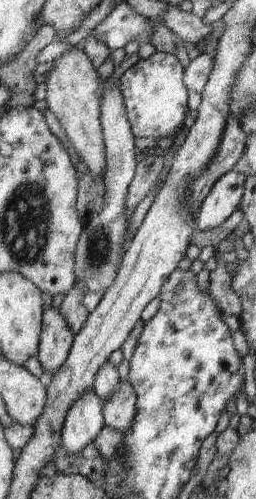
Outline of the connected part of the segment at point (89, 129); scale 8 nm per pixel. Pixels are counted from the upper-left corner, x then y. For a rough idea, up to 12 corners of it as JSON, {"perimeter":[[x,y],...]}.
{"perimeter":[[74,46],[35,65],[47,109],[95,178],[104,177],[101,85]]}

